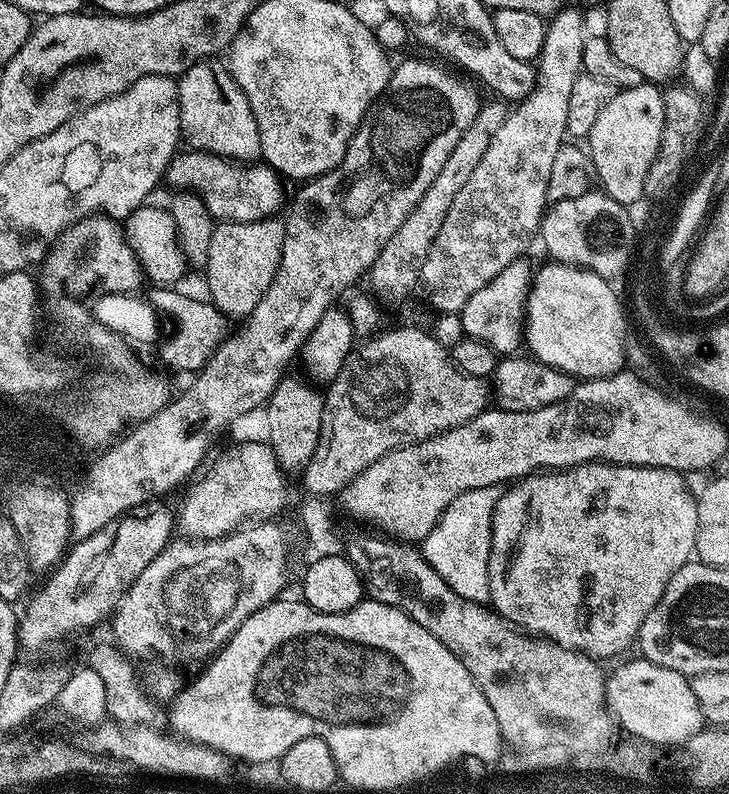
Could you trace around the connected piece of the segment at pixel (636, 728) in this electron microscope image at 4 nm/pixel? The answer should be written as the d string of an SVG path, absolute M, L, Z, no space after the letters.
M643 658L635 659L625 659L623 661L625 664L621 668L616 668L610 672L604 686L606 707L614 717L615 723L619 727L621 724L629 732L627 734L629 737L655 746L676 746L690 739L705 723L702 710L698 706L698 700L694 698L691 679L674 670L666 670L666 666L658 666Z

